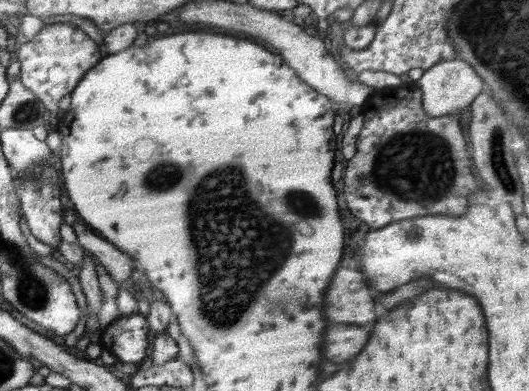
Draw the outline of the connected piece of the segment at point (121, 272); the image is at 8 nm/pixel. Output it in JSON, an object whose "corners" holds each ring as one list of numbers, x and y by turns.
{"corners":[[77,219,72,225,77,235,78,244,88,249,108,271,113,281,122,282,131,275,131,260,127,253,123,253,113,242,107,241,99,233,95,233,83,219]]}

